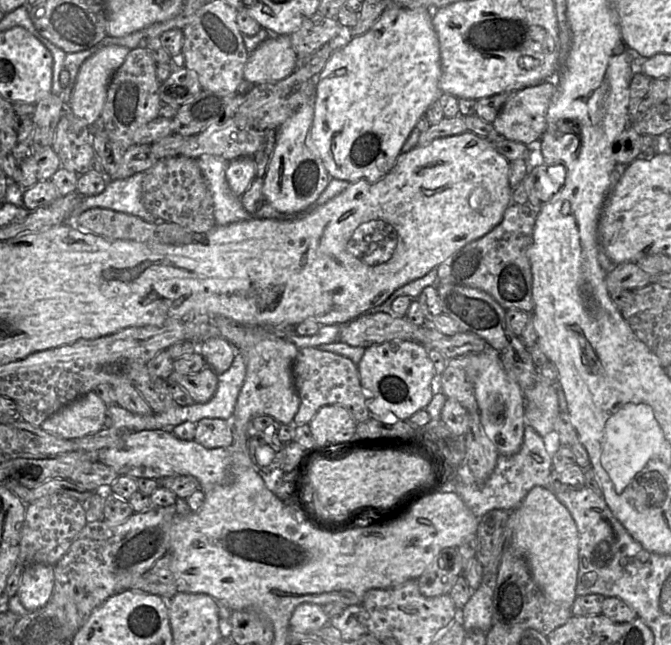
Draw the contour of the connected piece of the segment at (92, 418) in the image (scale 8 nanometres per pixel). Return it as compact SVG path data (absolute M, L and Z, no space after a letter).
M88 392L48 417L40 428L67 440L95 434L106 428L107 407L97 394Z

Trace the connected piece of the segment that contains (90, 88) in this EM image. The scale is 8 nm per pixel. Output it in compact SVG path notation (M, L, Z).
M110 45L88 58L80 67L71 98L73 113L92 127L100 117L108 86L131 50Z

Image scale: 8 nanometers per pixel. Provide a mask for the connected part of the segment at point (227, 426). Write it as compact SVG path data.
M204 418L196 423L194 440L208 449L229 448L234 442L230 421Z

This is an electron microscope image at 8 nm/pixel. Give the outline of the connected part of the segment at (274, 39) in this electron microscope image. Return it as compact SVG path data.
M272 35L249 54L243 77L253 84L277 82L296 69L297 58L289 35Z

